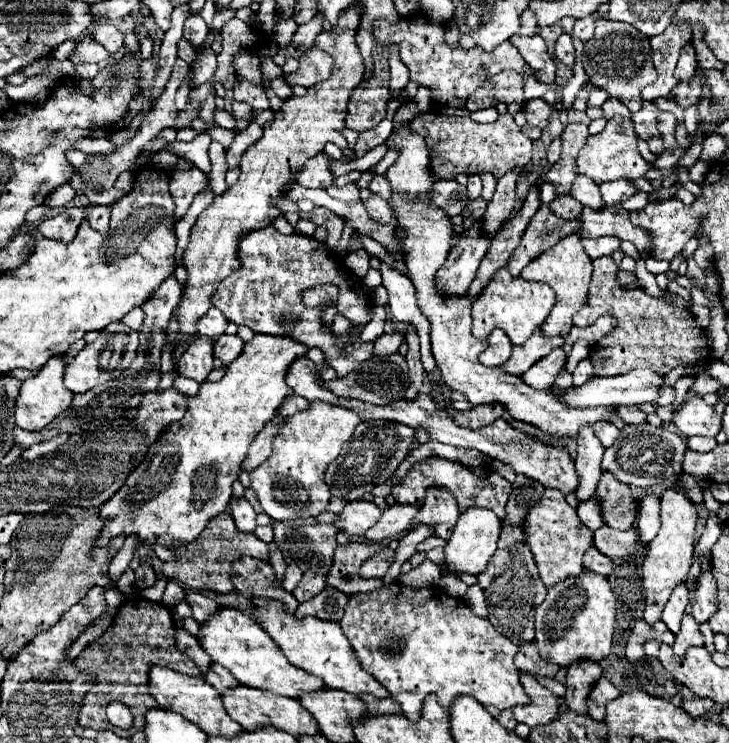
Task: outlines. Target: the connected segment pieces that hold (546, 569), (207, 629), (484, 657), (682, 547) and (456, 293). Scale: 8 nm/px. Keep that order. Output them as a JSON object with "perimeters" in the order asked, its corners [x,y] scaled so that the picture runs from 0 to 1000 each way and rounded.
{"perimeters":[[[[748,658],[742,672],[717,696],[720,731],[726,734],[734,760],[739,763],[739,777],[748,790],[759,790],[781,777],[800,771],[800,747],[813,734],[813,717],[797,704],[791,688],[781,682],[775,666],[764,658]]],[[[303,817],[281,841],[276,841],[273,865],[295,892],[314,900],[317,908],[336,925],[374,930],[399,941],[413,941],[416,933],[446,927],[446,919],[440,914],[399,895],[385,879],[383,868],[369,857],[369,852],[364,852],[355,838],[325,820]]],[[[539,785],[512,798],[490,798],[473,817],[473,830],[465,836],[473,857],[487,873],[495,898],[509,906],[553,952],[553,962],[564,970],[578,965],[578,949],[588,933],[599,935],[605,952],[619,952],[624,938],[646,935],[660,949],[679,949],[684,957],[704,954],[709,949],[726,949],[726,938],[712,917],[712,903],[704,892],[709,868],[682,852],[671,833],[654,830],[635,806],[613,801],[605,790],[556,790]]],[[[918,655],[907,669],[907,712],[904,720],[888,739],[882,752],[882,793],[885,793],[885,825],[882,833],[896,841],[907,833],[907,822],[918,809],[923,793],[942,782],[942,771],[948,763],[951,736],[953,736],[953,704],[956,704],[956,685],[953,680],[934,664]]],[[[660,297],[635,314],[610,357],[599,365],[599,389],[613,400],[632,400],[632,394],[641,394],[671,327],[674,322],[660,314]]]]}

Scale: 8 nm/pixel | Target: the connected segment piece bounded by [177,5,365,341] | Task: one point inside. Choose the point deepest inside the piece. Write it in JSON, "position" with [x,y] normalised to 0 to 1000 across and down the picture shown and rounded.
{"position":[410,175]}

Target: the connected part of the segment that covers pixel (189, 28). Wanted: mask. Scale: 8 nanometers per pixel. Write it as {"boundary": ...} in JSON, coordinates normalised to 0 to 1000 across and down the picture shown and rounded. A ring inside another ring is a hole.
{"boundary":[[[259,20],[254,28],[254,52],[265,61],[265,66],[276,74],[276,63],[281,58],[287,39],[281,34],[281,28],[276,26],[276,20]]]}

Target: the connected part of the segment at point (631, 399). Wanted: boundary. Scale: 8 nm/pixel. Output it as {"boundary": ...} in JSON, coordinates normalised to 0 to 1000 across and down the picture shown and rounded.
{"boundary":[[[871,497],[849,507],[811,507],[797,521],[783,521],[770,542],[778,548],[849,548],[849,545],[877,545],[877,542],[898,542],[904,534],[904,524],[912,518],[907,502],[896,502],[893,497]]]}

